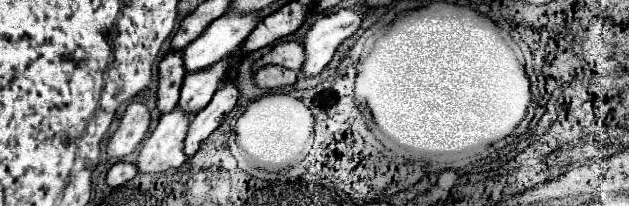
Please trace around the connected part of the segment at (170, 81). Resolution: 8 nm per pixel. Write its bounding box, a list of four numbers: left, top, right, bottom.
[157,51,185,115]

